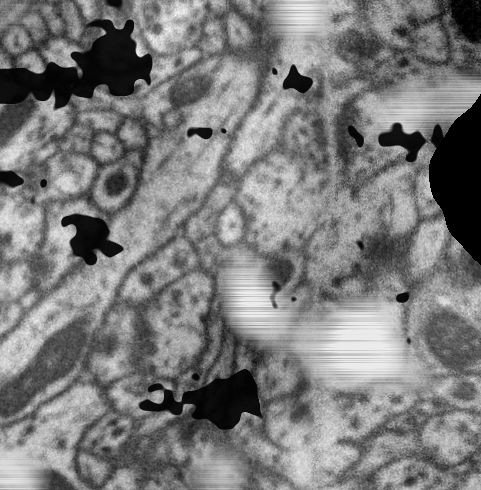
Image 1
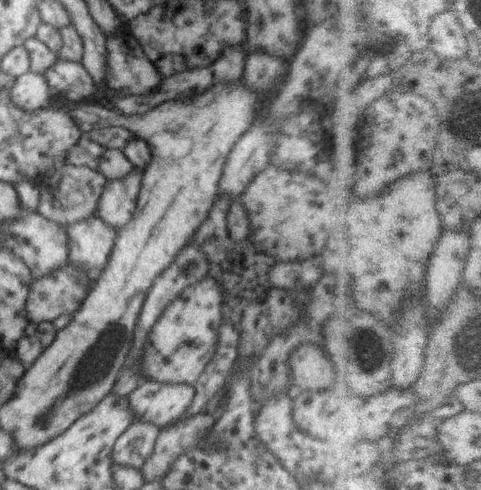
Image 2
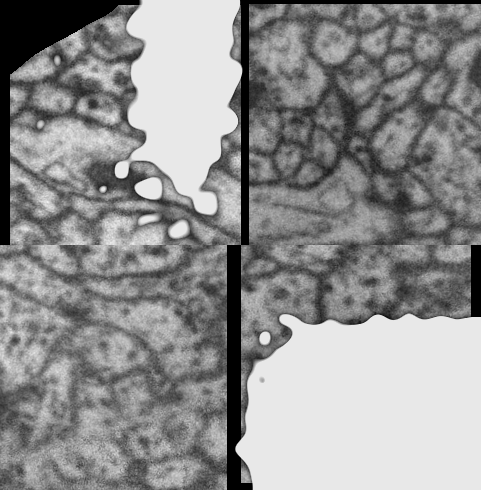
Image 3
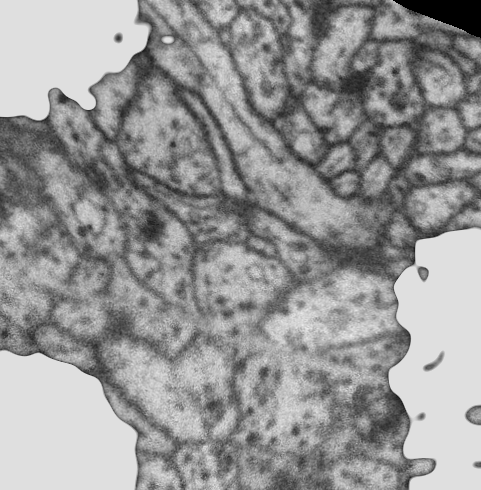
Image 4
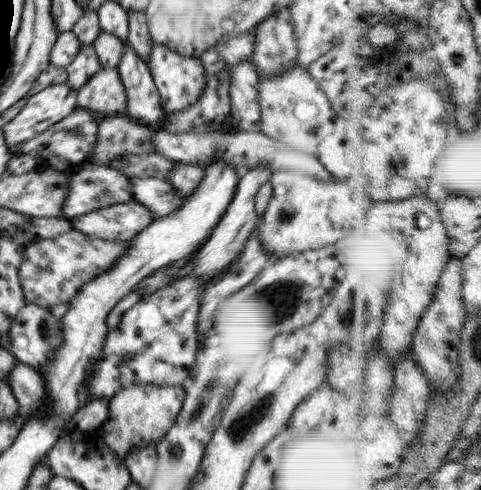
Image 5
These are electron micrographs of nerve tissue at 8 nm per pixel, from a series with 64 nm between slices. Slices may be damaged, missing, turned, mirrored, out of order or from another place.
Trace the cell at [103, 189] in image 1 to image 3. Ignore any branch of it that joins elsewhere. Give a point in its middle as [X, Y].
[258, 168]

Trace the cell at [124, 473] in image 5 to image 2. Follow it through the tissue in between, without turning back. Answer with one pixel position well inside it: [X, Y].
[74, 469]

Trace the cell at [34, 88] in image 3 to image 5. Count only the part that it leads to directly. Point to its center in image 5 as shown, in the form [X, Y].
[30, 388]

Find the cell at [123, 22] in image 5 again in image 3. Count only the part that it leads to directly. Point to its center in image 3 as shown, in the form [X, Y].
[427, 49]

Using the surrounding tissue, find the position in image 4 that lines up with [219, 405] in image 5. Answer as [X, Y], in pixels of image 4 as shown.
[84, 161]

